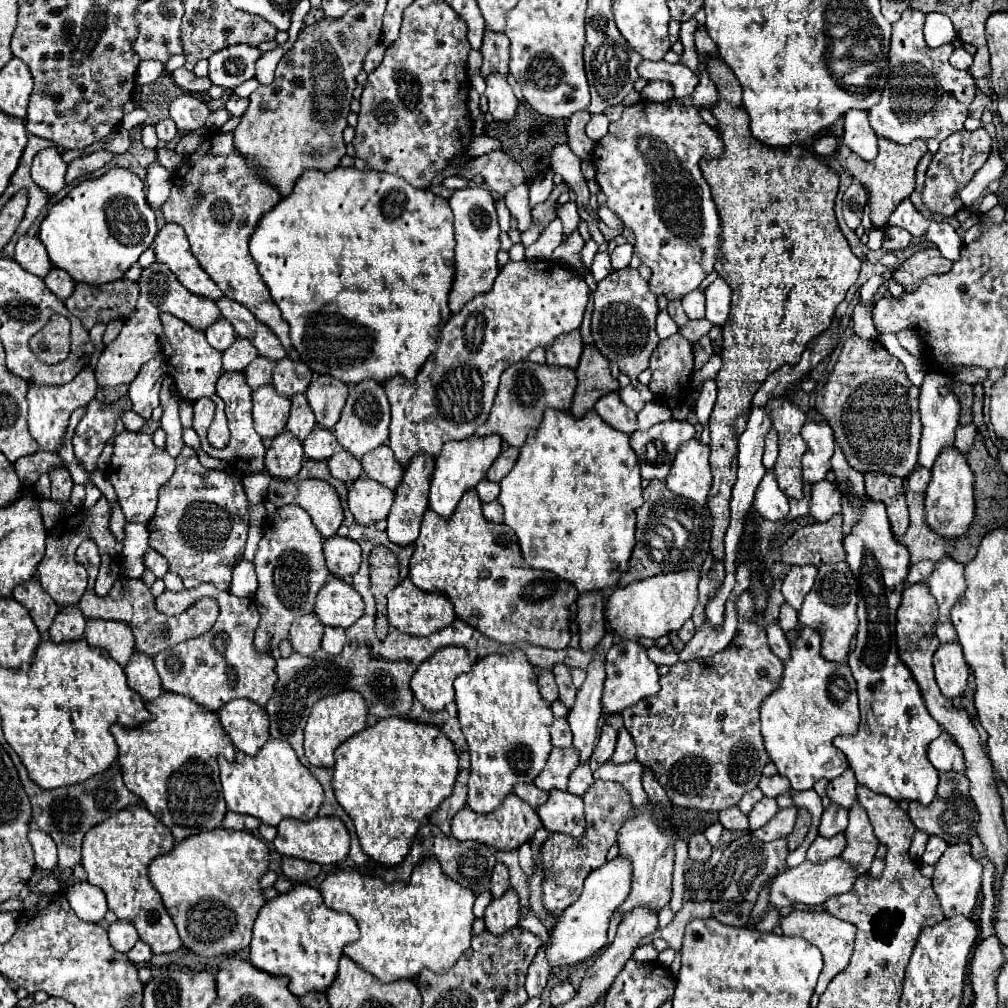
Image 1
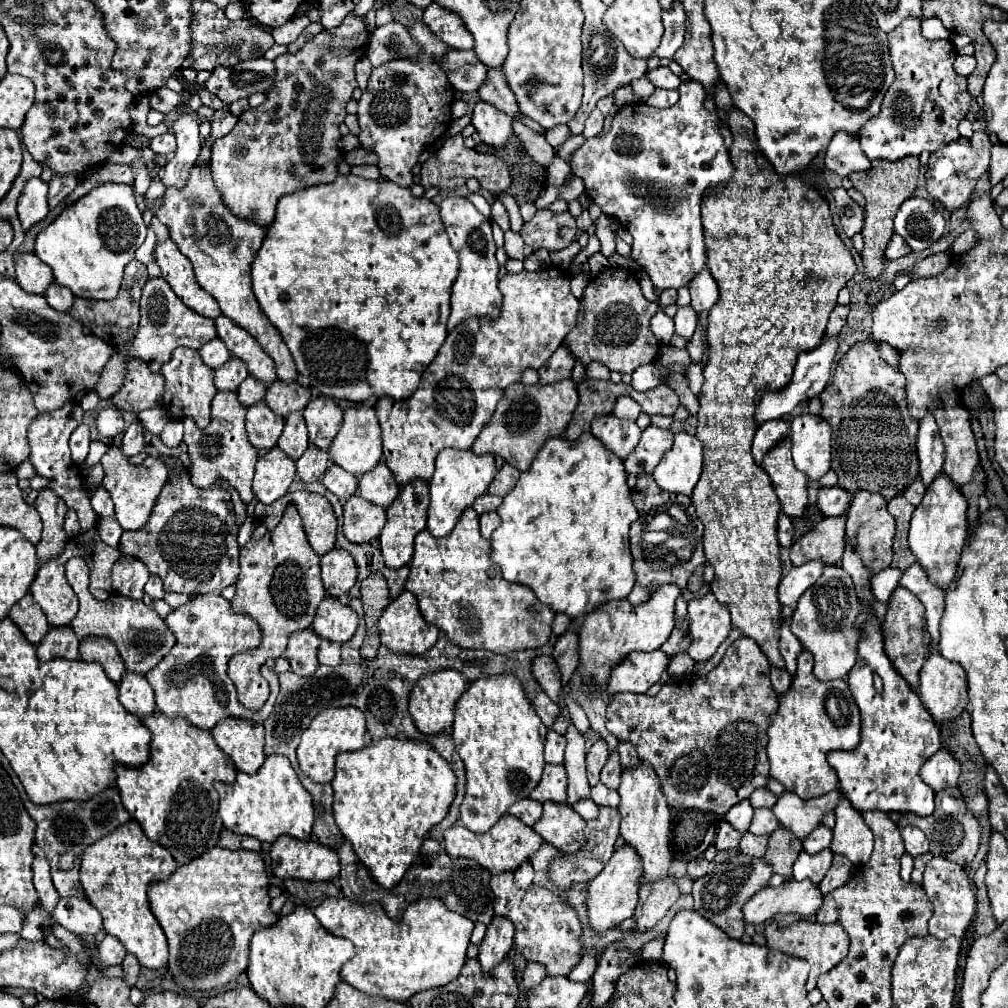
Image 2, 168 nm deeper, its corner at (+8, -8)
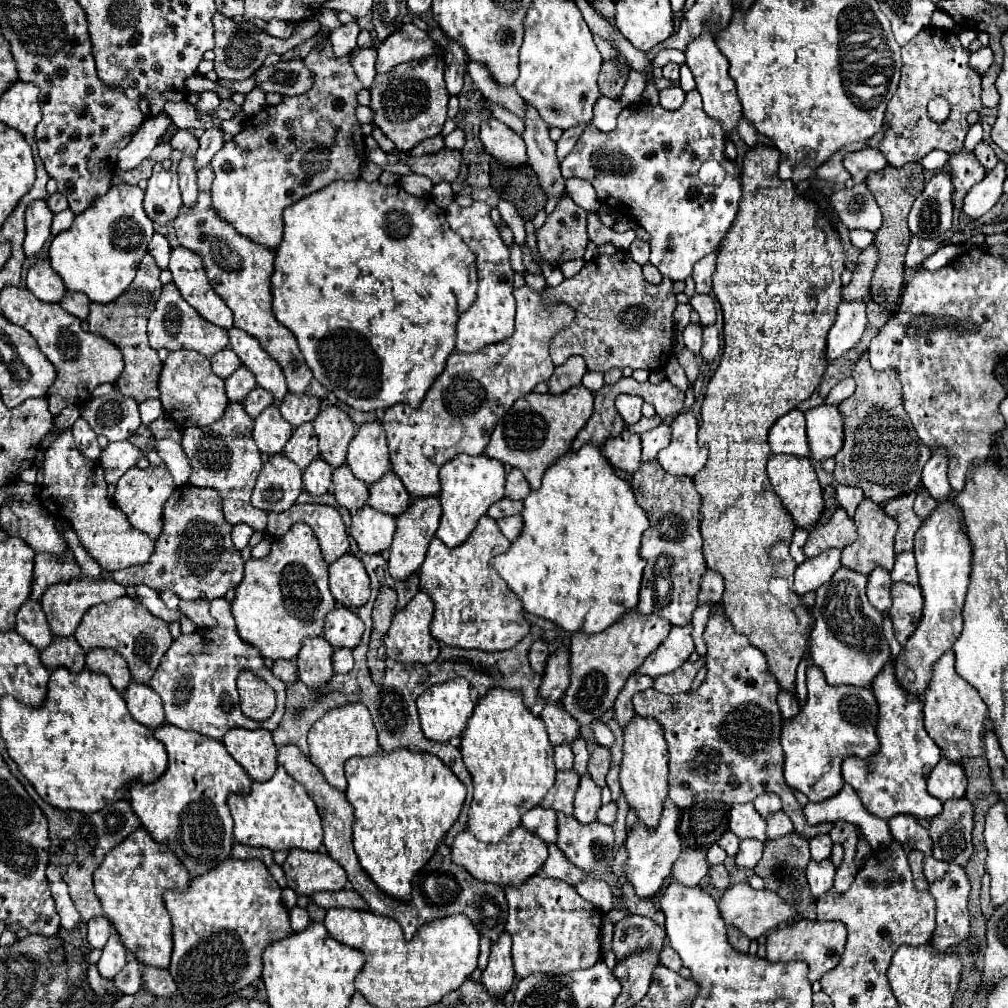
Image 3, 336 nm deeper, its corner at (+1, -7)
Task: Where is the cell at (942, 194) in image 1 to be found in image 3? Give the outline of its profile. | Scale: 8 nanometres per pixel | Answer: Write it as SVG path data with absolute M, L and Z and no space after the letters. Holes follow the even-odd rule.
M958 151L958 153L950 155L950 173L952 173L952 185L954 185L952 203L954 203L954 209L960 209L966 193L986 173L984 173L984 167L974 157L974 153L966 153L966 151Z

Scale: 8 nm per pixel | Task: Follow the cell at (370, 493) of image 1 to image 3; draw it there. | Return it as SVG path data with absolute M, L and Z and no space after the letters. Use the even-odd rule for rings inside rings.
M368 505L352 515L350 535L356 539L360 551L368 555L386 551L392 543L394 531L396 531L394 517L370 509Z

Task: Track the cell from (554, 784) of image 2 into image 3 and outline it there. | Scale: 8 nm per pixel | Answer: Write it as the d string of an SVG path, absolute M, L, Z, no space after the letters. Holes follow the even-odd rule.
M558 771L556 773L556 783L550 791L550 795L546 795L546 799L542 801L542 807L544 809L554 809L554 811L562 811L564 815L572 817L572 811L574 811L574 795L576 795L576 789L578 789L578 773L576 771Z

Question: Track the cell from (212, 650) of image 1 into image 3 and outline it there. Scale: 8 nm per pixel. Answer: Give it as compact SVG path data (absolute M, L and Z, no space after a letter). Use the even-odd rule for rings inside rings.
M216 599L212 603L212 617L218 621L218 627L202 629L194 635L180 635L166 651L162 663L158 665L158 671L150 679L150 687L162 699L166 723L176 725L180 729L196 731L216 741L222 741L226 731L234 727L274 731L284 715L284 699L286 699L284 683L278 677L274 677L270 669L264 667L264 657L258 655L254 645L240 639L236 623L230 613L230 603L226 599ZM240 671L252 671L256 677L266 681L276 691L276 711L270 719L252 721L240 711L236 691L236 679Z

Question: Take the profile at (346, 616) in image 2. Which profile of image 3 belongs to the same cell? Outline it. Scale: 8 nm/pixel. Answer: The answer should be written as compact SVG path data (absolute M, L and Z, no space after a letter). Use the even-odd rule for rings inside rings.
M336 605L336 609L330 611L330 615L326 617L324 639L334 647L354 649L358 647L362 633L364 633L364 623L352 609Z

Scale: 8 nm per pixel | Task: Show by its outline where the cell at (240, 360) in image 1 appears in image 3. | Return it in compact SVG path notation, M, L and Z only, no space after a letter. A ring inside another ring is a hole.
M240 367L226 379L226 395L232 403L242 403L254 387L256 379L250 375L250 371L246 371L246 367Z

